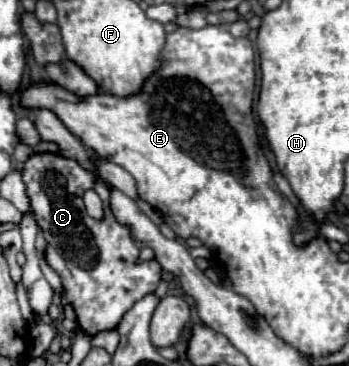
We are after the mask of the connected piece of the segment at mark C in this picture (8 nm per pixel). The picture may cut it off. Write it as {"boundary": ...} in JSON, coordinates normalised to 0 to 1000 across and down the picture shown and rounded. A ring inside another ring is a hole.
{"boundary":[[[120,415],[120,421],[92,421],[74,443],[69,443],[69,475],[63,492],[74,497],[80,514],[80,536],[92,552],[92,579],[97,596],[109,607],[109,617],[126,628],[132,656],[138,656],[138,678],[126,689],[132,716],[166,743],[166,754],[178,760],[178,776],[189,787],[189,809],[218,852],[223,885],[241,907],[252,907],[258,918],[298,907],[298,902],[327,902],[338,891],[338,880],[350,874],[350,863],[378,842],[384,825],[395,825],[401,814],[413,814],[418,803],[436,803],[464,760],[464,732],[447,710],[424,710],[413,721],[390,721],[390,705],[401,699],[401,678],[384,661],[372,623],[344,612],[321,574],[315,574],[315,525],[321,514],[309,508],[304,492],[292,492],[287,481],[275,481],[264,464],[246,464],[241,454],[229,454],[218,437],[206,432],[183,432],[178,421],[143,421],[143,415]],[[246,519],[269,519],[292,552],[298,552],[298,601],[269,601],[246,585],[246,563],[241,563],[241,525]]]}

